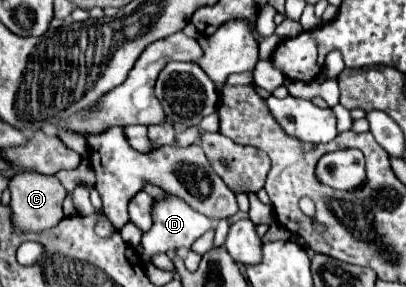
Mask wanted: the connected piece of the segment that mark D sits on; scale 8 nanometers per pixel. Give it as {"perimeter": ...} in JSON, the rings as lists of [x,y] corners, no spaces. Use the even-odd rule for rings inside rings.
{"perimeter":[[[180,198],[158,200],[154,208],[154,224],[142,236],[144,256],[150,260],[150,254],[170,252],[170,250],[190,250],[192,242],[200,238],[206,230],[212,228],[212,220],[204,214],[192,210]]]}

